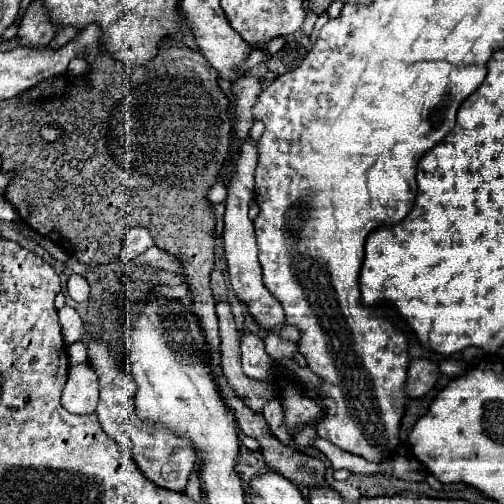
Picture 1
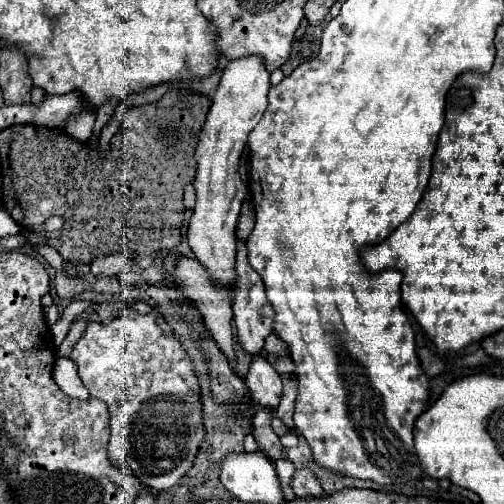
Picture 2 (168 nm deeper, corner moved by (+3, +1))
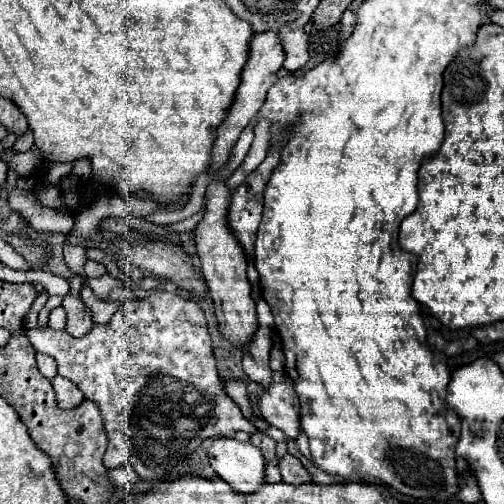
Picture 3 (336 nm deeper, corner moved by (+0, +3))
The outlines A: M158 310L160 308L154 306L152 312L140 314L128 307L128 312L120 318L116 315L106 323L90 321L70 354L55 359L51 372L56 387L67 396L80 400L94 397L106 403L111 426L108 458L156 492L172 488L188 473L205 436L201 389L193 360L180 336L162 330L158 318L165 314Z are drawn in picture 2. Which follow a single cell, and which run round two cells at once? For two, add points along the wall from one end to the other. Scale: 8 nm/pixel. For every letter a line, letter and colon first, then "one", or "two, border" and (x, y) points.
A: two, border (66, 357), (76, 366), (77, 375), (90, 396)

